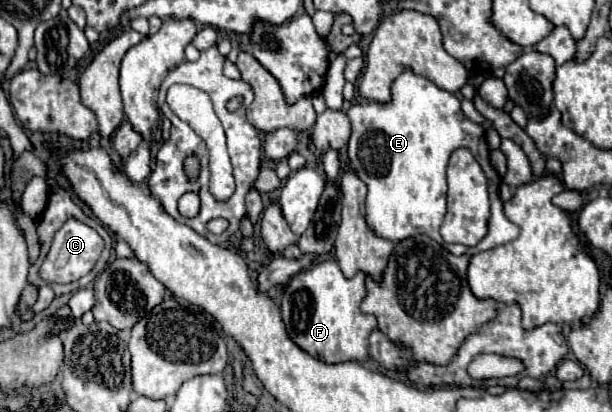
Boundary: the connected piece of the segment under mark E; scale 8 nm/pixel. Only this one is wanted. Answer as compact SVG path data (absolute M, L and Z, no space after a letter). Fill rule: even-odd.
M404 71L392 85L390 103L354 105L346 111L346 115L352 123L348 143L350 167L368 187L366 223L378 237L398 243L408 237L428 235L456 256L469 252L469 248L462 244L444 245L440 235L446 211L446 161L450 153L460 147L470 149L486 173L492 201L488 233L474 248L471 247L471 255L510 243L518 237L518 227L508 221L502 211L502 201L498 195L502 179L490 165L490 149L484 127L480 129L480 125L466 119L456 95L436 87L420 75L412 75L412 71ZM418 185L420 193L414 193Z

